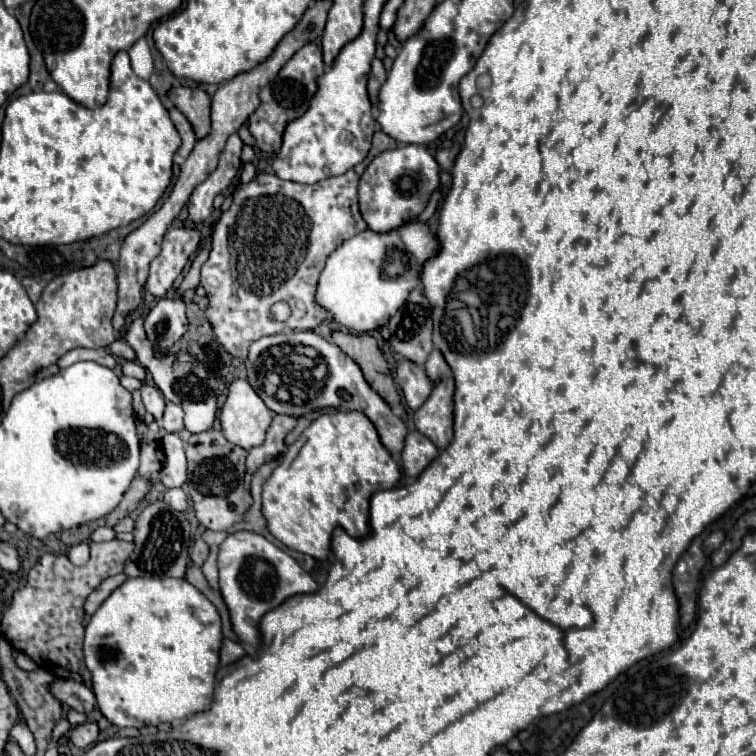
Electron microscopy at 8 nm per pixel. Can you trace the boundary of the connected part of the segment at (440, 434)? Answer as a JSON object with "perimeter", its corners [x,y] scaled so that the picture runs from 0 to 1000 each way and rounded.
{"perimeter":[[[590,499],[574,509],[566,530],[548,546],[548,560],[582,597],[593,591],[601,578],[601,499]]]}

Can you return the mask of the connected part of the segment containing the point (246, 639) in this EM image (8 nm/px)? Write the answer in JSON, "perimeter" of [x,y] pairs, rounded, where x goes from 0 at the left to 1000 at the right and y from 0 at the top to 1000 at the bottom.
{"perimeter":[[[315,702],[302,708],[291,721],[288,734],[291,782],[302,800],[304,819],[310,813],[310,835],[320,851],[344,856],[344,819],[365,806],[370,798],[397,784],[418,784],[421,771],[376,729],[347,708],[331,702]]]}

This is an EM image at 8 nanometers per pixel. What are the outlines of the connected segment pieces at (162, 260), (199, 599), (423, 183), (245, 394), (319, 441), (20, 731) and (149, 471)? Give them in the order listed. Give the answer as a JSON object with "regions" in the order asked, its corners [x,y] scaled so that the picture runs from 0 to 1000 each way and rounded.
{"regions":[[[[225,300],[217,311],[214,329],[209,340],[198,345],[198,364],[193,372],[193,385],[204,393],[217,393],[241,356],[249,351],[251,340],[262,335],[265,306],[246,300]]],[[[167,766],[135,800],[132,806],[119,816],[114,827],[114,840],[111,840],[111,869],[114,869],[114,882],[122,890],[122,914],[130,925],[130,935],[135,946],[153,962],[180,962],[188,964],[193,959],[212,959],[212,956],[228,956],[230,951],[246,951],[251,946],[275,940],[280,933],[280,919],[283,919],[283,901],[286,901],[286,885],[291,874],[291,853],[294,853],[294,824],[286,803],[259,779],[254,776],[246,766]]],[[[532,192],[521,200],[503,202],[476,234],[476,282],[487,300],[511,308],[550,290],[582,242],[579,226],[577,210],[556,192]]],[[[312,501],[302,512],[302,528],[294,538],[291,560],[299,581],[315,591],[333,594],[349,586],[352,567],[362,549],[349,538],[328,501]]],[[[444,544],[442,549],[423,549],[418,557],[413,557],[397,581],[376,597],[373,612],[349,639],[347,676],[357,705],[368,716],[373,716],[381,726],[429,742],[437,734],[439,705],[444,697],[452,697],[468,713],[489,708],[489,657],[503,647],[521,647],[526,636],[529,618],[519,607],[516,597],[505,589],[492,557],[474,544]]],[[[24,954],[24,956],[19,959],[19,964],[16,964],[13,972],[16,972],[16,978],[26,985],[26,991],[29,991],[34,999],[45,999],[45,996],[48,996],[45,975],[42,975],[42,970],[37,967],[37,962],[34,962],[32,954]]],[[[193,583],[188,589],[188,599],[185,599],[185,620],[183,626],[188,631],[198,631],[198,628],[209,628],[214,623],[217,615],[217,602],[212,597],[212,583]]]]}

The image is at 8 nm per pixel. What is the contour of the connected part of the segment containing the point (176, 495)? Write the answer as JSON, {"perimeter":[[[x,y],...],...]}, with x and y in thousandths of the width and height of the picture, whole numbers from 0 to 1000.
{"perimeter":[[[222,647],[222,649],[217,652],[217,663],[220,663],[225,671],[230,671],[233,676],[246,679],[249,657],[246,657],[246,652],[243,652],[241,647]]]}

